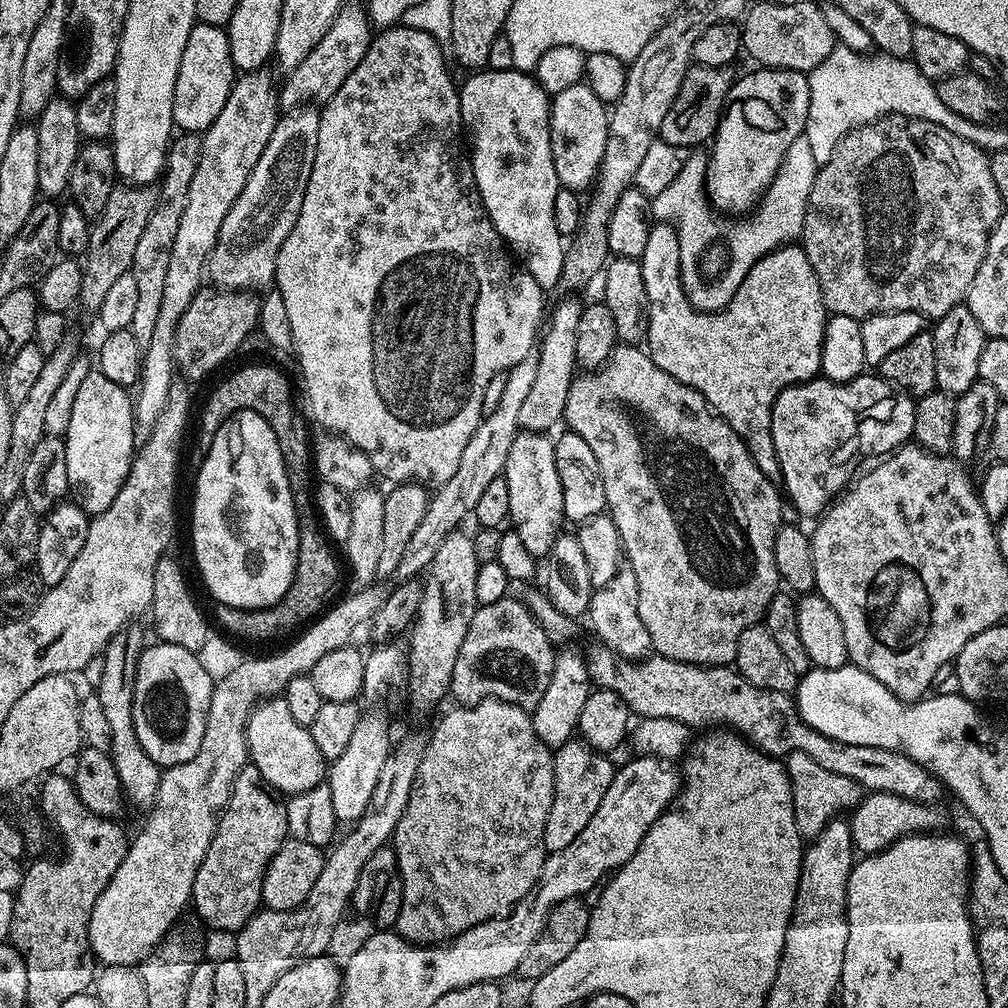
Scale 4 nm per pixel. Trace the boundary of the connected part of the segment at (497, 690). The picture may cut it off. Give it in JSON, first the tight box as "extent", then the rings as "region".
{"extent":[450,598,556,710],"region":[[[505,598],[498,602],[481,604],[477,607],[474,618],[470,618],[466,636],[458,646],[458,656],[454,658],[452,670],[450,696],[453,696],[456,699],[453,701],[460,706],[477,704],[483,700],[501,700],[517,704],[519,708],[531,710],[538,706],[542,694],[546,692],[555,661],[556,652],[552,641],[519,600]]]}

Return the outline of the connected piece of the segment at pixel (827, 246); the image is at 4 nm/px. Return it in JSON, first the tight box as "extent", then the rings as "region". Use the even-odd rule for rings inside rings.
{"extent":[802,116,1006,321],"region":[[[885,116],[882,120],[863,124],[843,136],[830,162],[817,167],[814,186],[810,186],[808,195],[802,247],[818,278],[824,307],[831,315],[849,316],[861,321],[868,316],[877,316],[883,312],[917,312],[926,318],[939,318],[965,303],[970,282],[974,282],[974,274],[978,274],[978,266],[982,266],[982,258],[986,258],[986,246],[990,234],[1000,221],[1006,206],[1002,198],[998,198],[994,178],[990,178],[989,153],[976,144],[971,144],[969,140],[955,136],[953,132],[947,132],[943,123],[932,123],[931,119],[910,120],[907,116]]]}

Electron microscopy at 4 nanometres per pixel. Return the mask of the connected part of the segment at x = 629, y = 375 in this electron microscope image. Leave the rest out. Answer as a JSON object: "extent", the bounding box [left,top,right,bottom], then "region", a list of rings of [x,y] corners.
{"extent":[562,343,782,665],"region":[[[621,343],[612,349],[612,353],[598,370],[588,370],[580,375],[573,379],[569,388],[562,420],[570,431],[578,434],[578,438],[586,442],[586,446],[590,446],[590,451],[594,454],[594,462],[598,462],[598,470],[604,487],[606,512],[612,517],[614,526],[618,526],[620,546],[626,553],[627,567],[632,569],[634,582],[637,583],[638,618],[642,626],[646,628],[646,634],[650,636],[651,651],[657,656],[665,656],[683,664],[731,665],[736,658],[738,638],[742,630],[763,621],[764,611],[770,606],[770,602],[775,598],[782,584],[778,566],[774,566],[774,538],[776,529],[781,525],[780,505],[782,503],[782,496],[777,485],[767,480],[762,470],[758,470],[754,458],[744,445],[744,439],[736,433],[732,425],[726,423],[709,408],[702,394],[678,382],[678,378],[666,374],[666,370],[662,370],[648,357],[643,347]]]}

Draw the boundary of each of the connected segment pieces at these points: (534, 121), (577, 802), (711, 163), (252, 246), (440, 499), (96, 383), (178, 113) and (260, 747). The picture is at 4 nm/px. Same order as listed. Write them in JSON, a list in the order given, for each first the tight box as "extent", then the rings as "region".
[{"extent":[458,67,566,290],"region":[[[513,67],[507,68],[506,70],[498,70],[497,72],[491,70],[476,70],[469,76],[472,77],[470,77],[465,84],[461,83],[458,88],[460,94],[460,123],[466,129],[467,139],[468,136],[472,139],[472,152],[470,148],[472,177],[476,183],[476,189],[480,195],[480,201],[484,204],[484,209],[490,218],[490,222],[494,226],[494,230],[500,236],[501,241],[503,241],[503,243],[510,249],[511,255],[519,261],[524,271],[530,274],[530,278],[534,278],[534,282],[538,282],[540,288],[551,290],[555,284],[559,285],[561,283],[560,274],[562,266],[564,265],[566,244],[554,226],[554,198],[562,189],[558,182],[558,176],[554,174],[554,158],[550,154],[550,130],[548,129],[550,96],[539,84],[537,84],[536,80],[533,79],[529,73],[517,72]]]},{"extent":[544,738,614,854],"region":[[[573,738],[555,749],[552,757],[552,774],[554,792],[550,802],[550,814],[546,818],[544,831],[544,851],[551,854],[570,846],[586,822],[594,818],[594,810],[598,810],[598,802],[602,802],[602,794],[606,794],[606,786],[610,786],[614,764],[603,752],[596,752],[589,744],[579,738]]]},{"extent":[706,67,810,214],"region":[[[757,67],[755,71],[746,73],[741,80],[739,77],[728,91],[724,111],[720,114],[720,125],[716,127],[715,137],[710,144],[712,152],[708,156],[706,195],[711,207],[720,214],[744,214],[755,209],[760,197],[767,190],[768,183],[776,177],[780,162],[790,146],[804,135],[806,114],[810,110],[807,75],[785,68]]]},{"extent":[206,106,319,290],"region":[[[312,106],[293,108],[277,119],[262,158],[258,158],[250,178],[246,178],[242,194],[230,206],[230,214],[226,214],[226,222],[222,222],[222,230],[218,230],[216,244],[208,255],[206,280],[212,283],[209,285],[213,289],[264,290],[275,281],[278,250],[282,250],[282,242],[294,230],[294,222],[298,222],[306,182],[310,182],[310,170],[318,150],[319,121],[319,111]]]},{"extent":[394,354,536,579],"region":[[[532,354],[522,358],[522,362],[518,362],[513,368],[508,369],[504,376],[502,394],[498,398],[498,406],[494,406],[494,414],[484,416],[474,430],[470,442],[466,442],[466,450],[462,450],[458,470],[454,470],[450,482],[439,485],[431,493],[422,520],[411,532],[411,536],[403,548],[403,553],[400,555],[399,564],[394,573],[397,579],[411,579],[423,573],[432,563],[441,542],[461,525],[459,523],[467,515],[469,517],[475,511],[482,490],[486,490],[486,486],[490,486],[490,482],[494,482],[494,478],[502,475],[506,466],[506,458],[510,454],[510,446],[520,430],[518,406],[522,406],[523,400],[531,389],[535,369],[536,357]]]},{"extent":[62,370,134,517],"region":[[[90,370],[74,397],[70,424],[62,437],[68,492],[89,517],[105,512],[126,482],[134,455],[134,449],[128,445],[128,431],[133,428],[134,400],[129,389],[110,382],[99,370]]]},{"extent":[172,24,238,134],"region":[[[193,24],[190,38],[186,38],[186,50],[182,50],[182,62],[178,62],[178,78],[174,82],[174,106],[172,107],[173,125],[184,134],[203,134],[222,114],[226,98],[238,73],[230,58],[230,42],[224,28]]]},{"extent":[246,698,326,793],"region":[[[268,698],[253,707],[246,725],[246,739],[250,763],[260,771],[264,783],[277,793],[310,790],[325,779],[326,761],[318,746],[314,746],[311,731],[294,722],[282,698]]]}]

